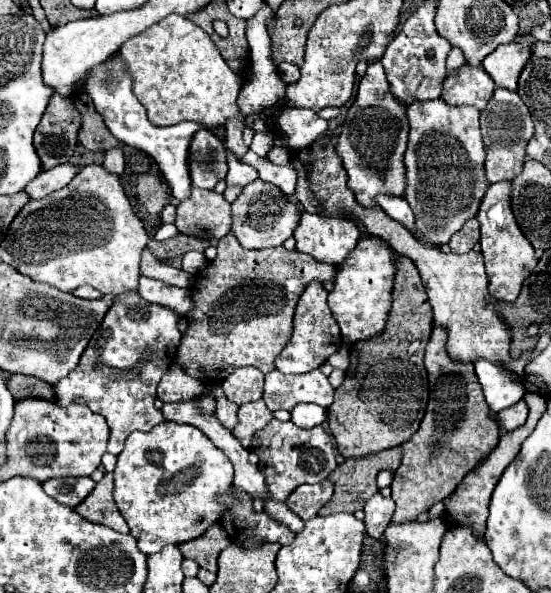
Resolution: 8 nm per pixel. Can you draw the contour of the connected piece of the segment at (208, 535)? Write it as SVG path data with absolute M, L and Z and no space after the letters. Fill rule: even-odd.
M213 524L199 538L181 544L179 550L181 550L183 558L195 560L199 564L199 568L205 568L209 572L217 572L217 556L227 544L229 544L227 532L219 524Z

